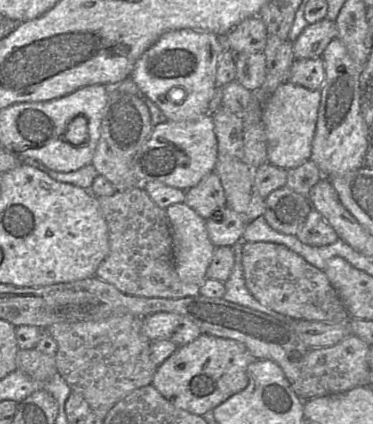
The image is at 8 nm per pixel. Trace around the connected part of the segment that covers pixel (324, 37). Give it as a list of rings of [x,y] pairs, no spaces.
[[[326,18],[309,24],[293,41],[295,59],[321,57],[327,45],[337,37],[335,21]]]

